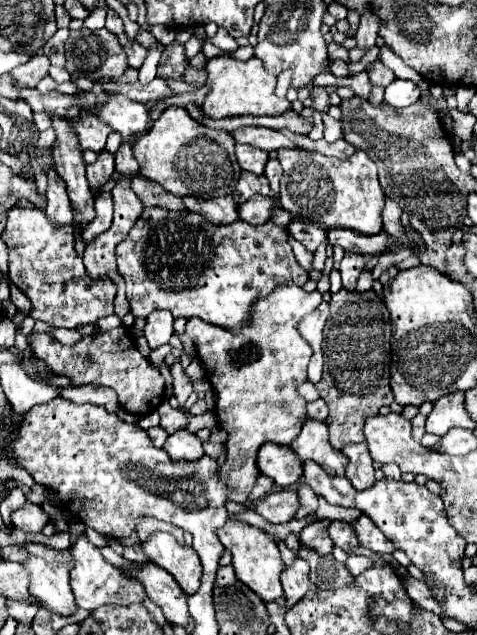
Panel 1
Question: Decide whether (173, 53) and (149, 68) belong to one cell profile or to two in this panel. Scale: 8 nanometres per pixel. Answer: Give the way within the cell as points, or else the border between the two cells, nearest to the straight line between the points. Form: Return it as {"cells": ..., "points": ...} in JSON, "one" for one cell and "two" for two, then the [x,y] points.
{"cells":"two","points":[[157,77],[158,64],[160,64],[160,60],[162,58],[162,54],[164,53],[165,47]]}

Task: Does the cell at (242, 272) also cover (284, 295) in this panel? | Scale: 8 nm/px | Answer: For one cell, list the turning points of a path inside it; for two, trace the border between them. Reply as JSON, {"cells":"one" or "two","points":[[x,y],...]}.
{"cells":"two","points":[[232,329],[242,327],[249,320],[250,308],[258,298],[271,294],[272,290],[281,285],[295,284],[302,287]]}

